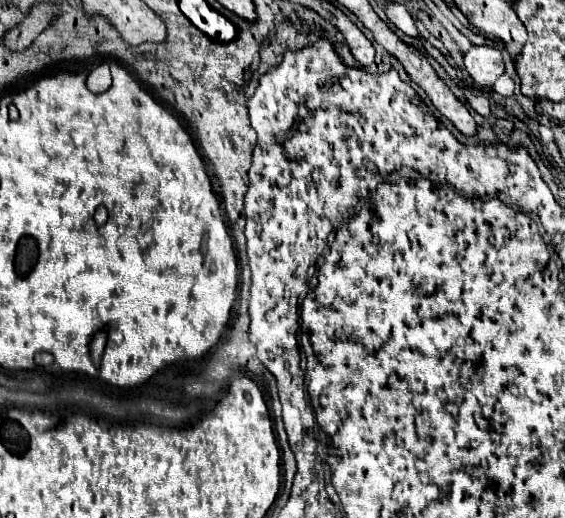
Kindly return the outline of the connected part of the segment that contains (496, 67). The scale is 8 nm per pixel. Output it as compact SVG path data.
M488 45L470 47L470 51L464 55L464 65L466 65L466 71L470 73L474 85L478 85L478 87L494 85L496 77L504 73L502 53Z

